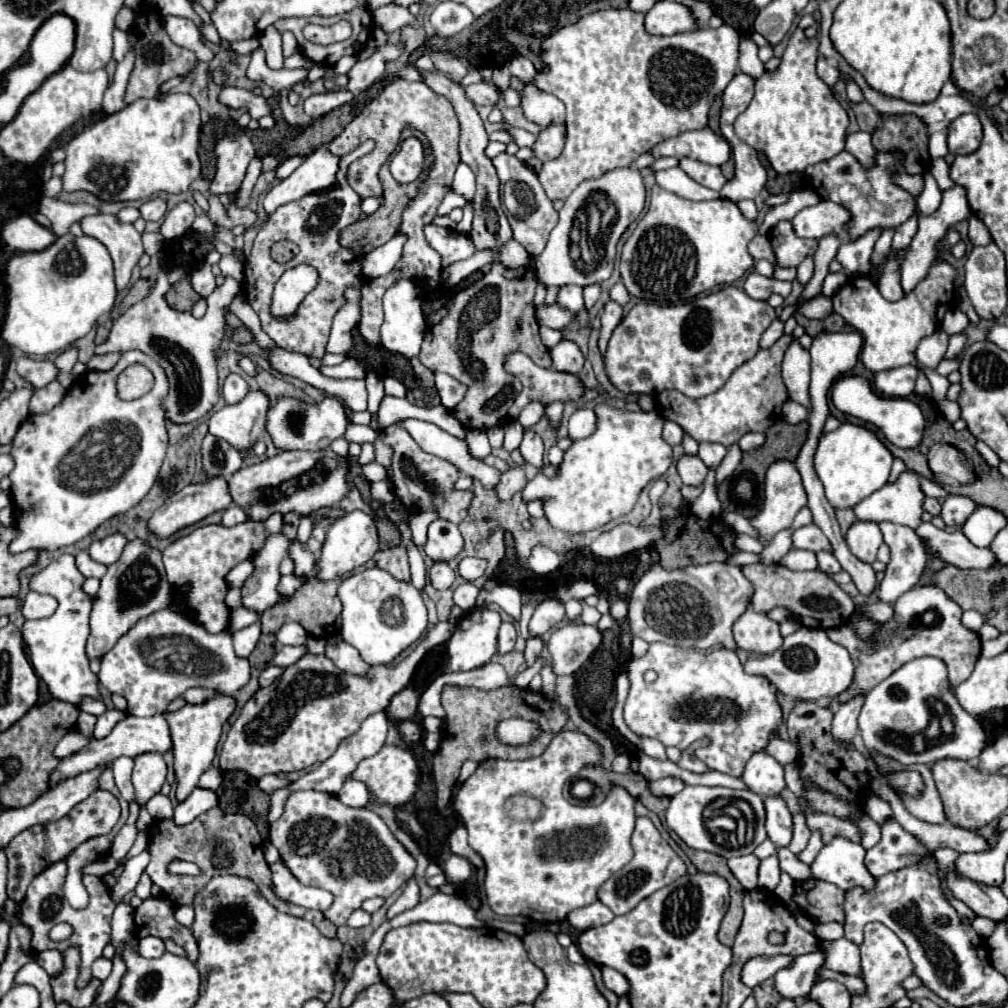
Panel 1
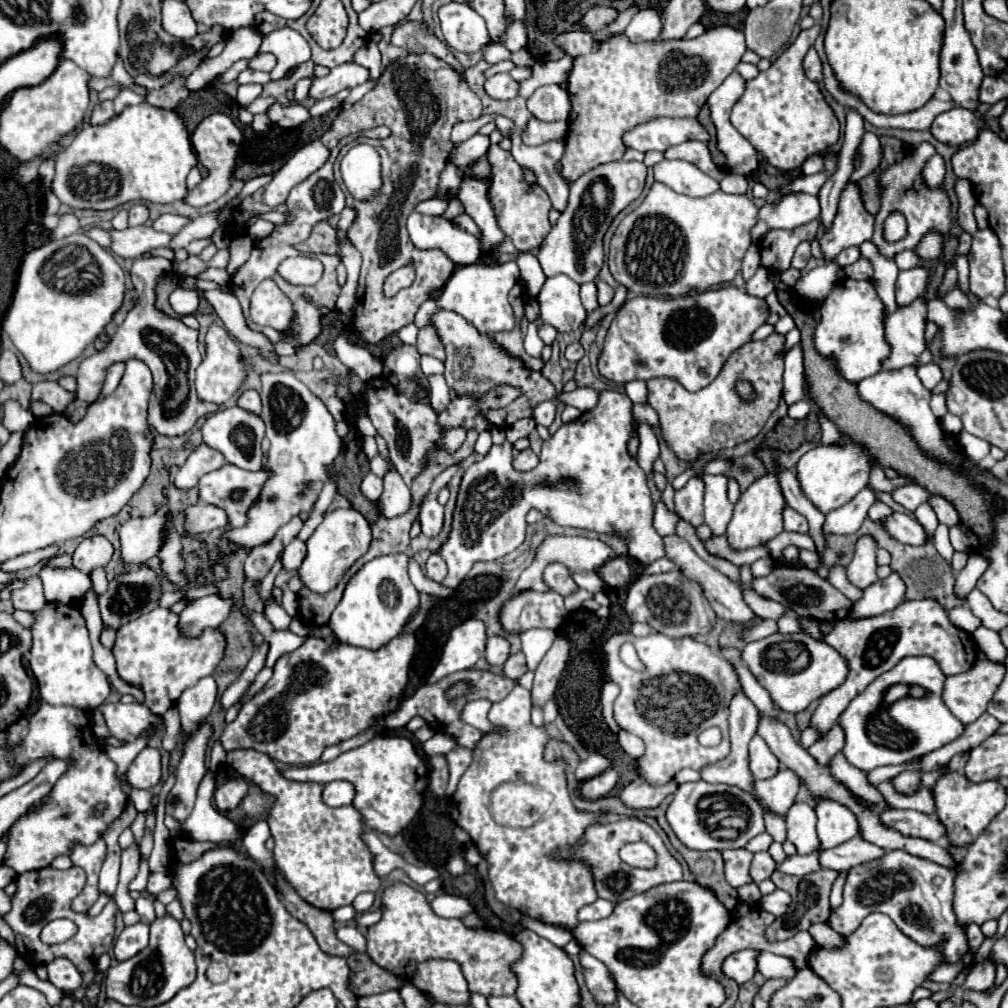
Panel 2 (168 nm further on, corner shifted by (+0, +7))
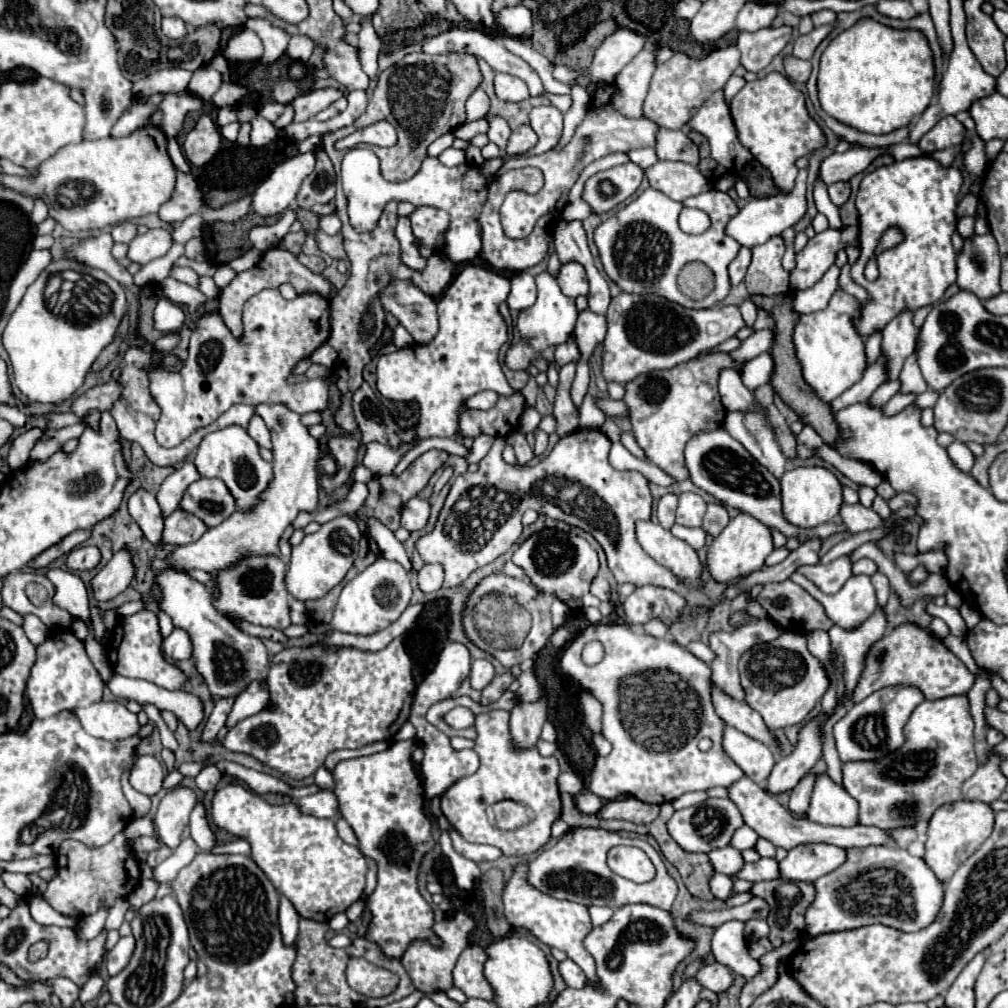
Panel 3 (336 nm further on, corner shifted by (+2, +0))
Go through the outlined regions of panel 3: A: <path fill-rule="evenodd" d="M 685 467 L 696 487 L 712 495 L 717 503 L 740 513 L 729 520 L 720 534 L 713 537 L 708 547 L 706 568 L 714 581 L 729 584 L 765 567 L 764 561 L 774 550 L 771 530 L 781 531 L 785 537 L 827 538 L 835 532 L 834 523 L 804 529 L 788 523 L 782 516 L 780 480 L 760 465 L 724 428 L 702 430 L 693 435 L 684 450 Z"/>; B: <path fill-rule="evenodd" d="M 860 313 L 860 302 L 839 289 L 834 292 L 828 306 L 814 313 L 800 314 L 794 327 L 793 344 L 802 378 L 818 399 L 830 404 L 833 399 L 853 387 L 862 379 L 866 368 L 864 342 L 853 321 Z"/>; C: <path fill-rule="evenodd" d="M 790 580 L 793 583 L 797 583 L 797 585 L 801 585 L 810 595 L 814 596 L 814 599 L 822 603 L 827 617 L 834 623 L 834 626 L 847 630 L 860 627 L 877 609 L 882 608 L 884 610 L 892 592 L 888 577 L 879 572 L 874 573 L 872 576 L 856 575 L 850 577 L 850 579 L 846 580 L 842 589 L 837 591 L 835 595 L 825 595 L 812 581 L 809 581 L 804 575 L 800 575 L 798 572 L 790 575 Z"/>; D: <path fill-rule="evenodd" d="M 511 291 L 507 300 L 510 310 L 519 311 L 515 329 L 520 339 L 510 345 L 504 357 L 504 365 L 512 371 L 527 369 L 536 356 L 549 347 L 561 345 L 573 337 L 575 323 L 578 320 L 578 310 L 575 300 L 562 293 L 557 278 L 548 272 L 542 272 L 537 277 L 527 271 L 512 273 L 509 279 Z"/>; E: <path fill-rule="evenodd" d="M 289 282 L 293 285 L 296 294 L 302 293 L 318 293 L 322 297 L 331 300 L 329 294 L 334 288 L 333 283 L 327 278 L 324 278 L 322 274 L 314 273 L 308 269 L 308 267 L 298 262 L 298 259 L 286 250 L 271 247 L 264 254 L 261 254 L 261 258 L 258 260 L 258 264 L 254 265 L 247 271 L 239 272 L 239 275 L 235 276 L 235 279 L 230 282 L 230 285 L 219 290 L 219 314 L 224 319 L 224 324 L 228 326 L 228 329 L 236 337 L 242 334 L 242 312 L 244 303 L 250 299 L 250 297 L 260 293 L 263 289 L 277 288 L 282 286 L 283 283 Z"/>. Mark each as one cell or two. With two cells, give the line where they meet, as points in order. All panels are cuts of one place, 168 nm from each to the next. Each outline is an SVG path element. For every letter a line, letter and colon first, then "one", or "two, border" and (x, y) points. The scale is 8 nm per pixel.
A: two, border (740, 513), (745, 512), (754, 516), (771, 529)
B: one
C: two, border (871, 576), (871, 585), (879, 607)
D: two, border (535, 278), (536, 297), (530, 306), (519, 311)
E: one

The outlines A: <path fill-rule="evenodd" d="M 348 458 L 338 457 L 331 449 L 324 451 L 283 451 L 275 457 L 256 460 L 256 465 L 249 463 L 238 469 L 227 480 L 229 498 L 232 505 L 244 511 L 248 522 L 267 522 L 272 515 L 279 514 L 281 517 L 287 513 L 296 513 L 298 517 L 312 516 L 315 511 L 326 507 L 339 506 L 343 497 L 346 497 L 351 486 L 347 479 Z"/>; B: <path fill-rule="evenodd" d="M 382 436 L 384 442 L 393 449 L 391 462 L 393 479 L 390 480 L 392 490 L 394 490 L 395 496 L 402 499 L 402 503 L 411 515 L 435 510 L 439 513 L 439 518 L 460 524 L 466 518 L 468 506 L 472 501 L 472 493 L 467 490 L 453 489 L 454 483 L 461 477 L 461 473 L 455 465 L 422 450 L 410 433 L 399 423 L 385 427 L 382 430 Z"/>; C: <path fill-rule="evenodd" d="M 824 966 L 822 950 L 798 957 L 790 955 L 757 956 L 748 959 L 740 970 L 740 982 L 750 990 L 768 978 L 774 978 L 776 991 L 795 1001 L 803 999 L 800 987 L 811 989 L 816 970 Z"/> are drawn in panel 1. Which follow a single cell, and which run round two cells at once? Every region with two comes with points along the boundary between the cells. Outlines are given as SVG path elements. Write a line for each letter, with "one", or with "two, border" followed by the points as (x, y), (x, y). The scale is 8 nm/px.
A: one
B: one
C: two, border (793, 958), (787, 966), (781, 967), (773, 977)

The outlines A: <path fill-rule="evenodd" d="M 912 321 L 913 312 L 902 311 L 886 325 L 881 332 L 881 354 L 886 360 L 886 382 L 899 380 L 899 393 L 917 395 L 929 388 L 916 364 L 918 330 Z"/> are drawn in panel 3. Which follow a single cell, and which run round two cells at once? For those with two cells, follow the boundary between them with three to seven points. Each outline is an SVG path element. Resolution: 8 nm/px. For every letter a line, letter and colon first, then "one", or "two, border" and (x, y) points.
A: two, border (914, 352), (903, 362), (898, 376), (899, 379)

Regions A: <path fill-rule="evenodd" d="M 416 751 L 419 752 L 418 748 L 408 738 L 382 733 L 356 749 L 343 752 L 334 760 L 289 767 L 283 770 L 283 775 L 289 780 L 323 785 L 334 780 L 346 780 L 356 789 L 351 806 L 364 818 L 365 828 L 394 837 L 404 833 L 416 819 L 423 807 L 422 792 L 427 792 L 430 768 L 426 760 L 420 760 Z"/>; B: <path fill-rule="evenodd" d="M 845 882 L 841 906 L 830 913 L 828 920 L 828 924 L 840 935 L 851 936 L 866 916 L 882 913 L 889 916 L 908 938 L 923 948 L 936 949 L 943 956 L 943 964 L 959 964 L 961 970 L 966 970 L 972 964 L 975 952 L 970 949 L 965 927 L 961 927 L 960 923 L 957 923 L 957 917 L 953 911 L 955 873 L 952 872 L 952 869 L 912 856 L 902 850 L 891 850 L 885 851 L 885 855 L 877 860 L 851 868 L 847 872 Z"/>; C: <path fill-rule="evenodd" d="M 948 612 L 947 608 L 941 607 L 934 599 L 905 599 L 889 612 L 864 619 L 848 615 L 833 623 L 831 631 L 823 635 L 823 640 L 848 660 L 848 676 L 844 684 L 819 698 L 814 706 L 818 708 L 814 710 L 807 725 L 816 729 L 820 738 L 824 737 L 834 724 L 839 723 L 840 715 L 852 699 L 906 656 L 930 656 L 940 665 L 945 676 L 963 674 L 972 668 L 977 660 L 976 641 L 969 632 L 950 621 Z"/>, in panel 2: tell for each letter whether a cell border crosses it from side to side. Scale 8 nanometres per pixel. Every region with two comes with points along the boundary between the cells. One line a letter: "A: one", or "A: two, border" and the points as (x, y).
A: one
B: one
C: one

